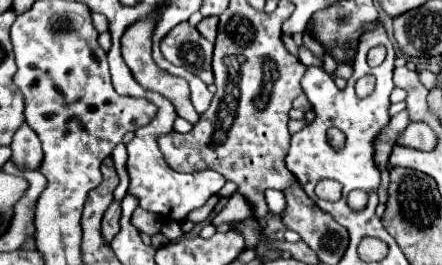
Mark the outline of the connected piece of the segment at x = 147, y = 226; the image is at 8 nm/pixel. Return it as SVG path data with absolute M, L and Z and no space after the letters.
M138 207L134 213L132 213L132 225L140 231L140 233L146 233L146 235L154 235L160 231L162 227L162 219L154 217L154 213L148 213L146 209Z

